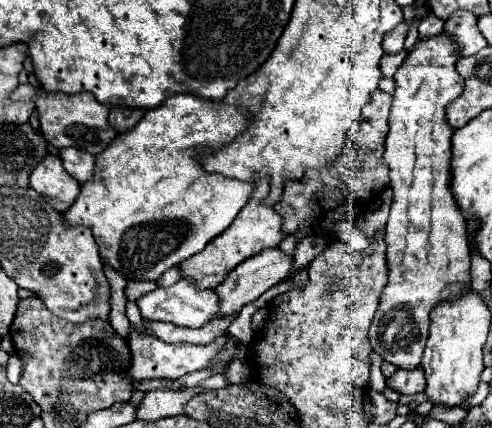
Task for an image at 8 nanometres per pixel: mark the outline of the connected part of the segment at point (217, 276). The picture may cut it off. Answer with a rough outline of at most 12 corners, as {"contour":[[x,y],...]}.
{"contour":[[256,182],[236,220],[200,254],[180,264],[202,290],[240,262],[278,246],[280,214]]}

